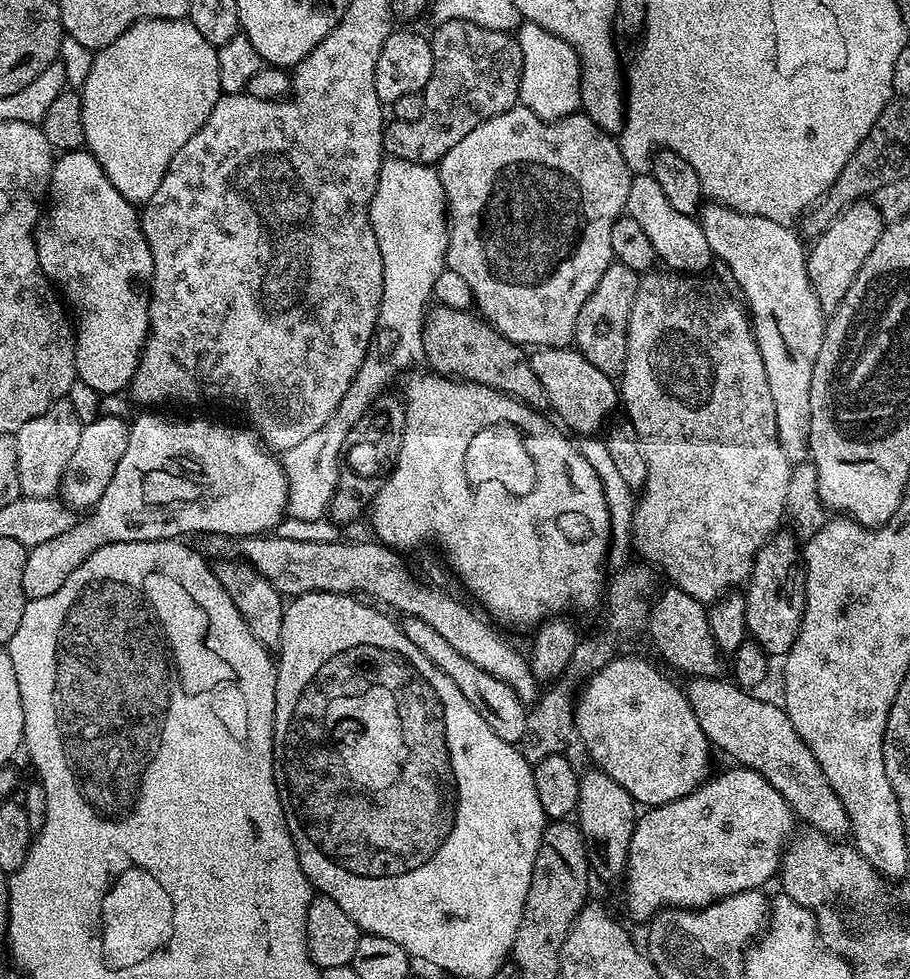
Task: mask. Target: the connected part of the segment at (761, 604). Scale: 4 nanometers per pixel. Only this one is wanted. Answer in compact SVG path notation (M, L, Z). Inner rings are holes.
M777 531L771 540L760 547L760 553L752 563L752 574L746 581L748 636L772 658L783 657L792 649L804 617L802 552L795 535L785 532Z

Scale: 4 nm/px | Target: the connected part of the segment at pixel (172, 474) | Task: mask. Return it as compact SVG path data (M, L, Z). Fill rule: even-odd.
M144 410L141 412L144 413L136 421L134 419L131 421L128 429L126 454L122 454L122 459L114 470L114 478L110 478L110 486L106 486L106 494L102 494L102 498L96 507L87 514L81 515L76 524L70 526L70 530L66 530L64 534L58 534L56 538L50 538L48 542L42 542L38 546L27 549L26 566L22 566L22 590L25 597L37 600L54 594L54 590L58 590L58 586L62 586L62 582L66 582L66 578L70 578L70 574L74 574L74 570L78 570L78 566L82 566L82 562L86 562L86 558L90 558L90 554L94 554L99 548L107 544L175 540L184 538L187 532L212 532L208 534L216 538L259 536L271 533L280 523L288 506L288 480L284 477L284 465L267 447L262 446L262 441L255 431L249 430L247 427L245 427L246 429L231 428L228 424L215 424L212 420L175 420L172 416L163 416L160 413L163 411L160 410Z

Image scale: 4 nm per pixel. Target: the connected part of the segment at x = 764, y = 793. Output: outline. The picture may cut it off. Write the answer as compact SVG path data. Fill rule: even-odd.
M732 766L729 772L715 776L674 802L649 807L648 813L637 819L628 847L628 881L624 884L624 904L634 919L647 922L665 908L704 908L739 892L759 889L779 873L786 851L784 835L794 821L792 807L753 768Z

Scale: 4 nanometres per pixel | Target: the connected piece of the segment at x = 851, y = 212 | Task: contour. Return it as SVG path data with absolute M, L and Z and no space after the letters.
M871 199L857 200L856 203L841 207L825 232L815 237L813 248L807 249L808 277L821 308L834 310L846 298L846 290L854 282L862 262L874 250L874 242L883 234L886 221L879 208Z

